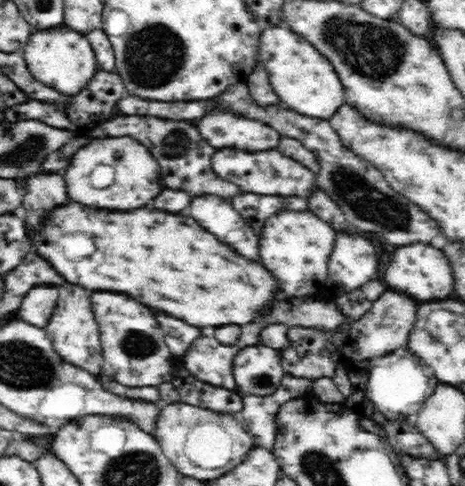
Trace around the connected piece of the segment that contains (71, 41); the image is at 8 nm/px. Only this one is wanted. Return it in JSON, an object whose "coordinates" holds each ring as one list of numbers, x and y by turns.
{"coordinates":[[66,24,56,28,35,30,20,52,35,78,63,94,78,96,100,70,88,37]]}

